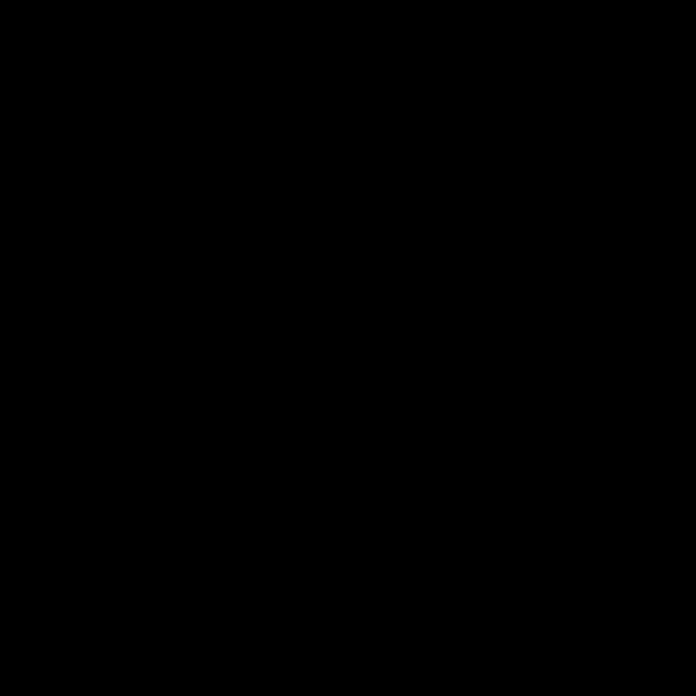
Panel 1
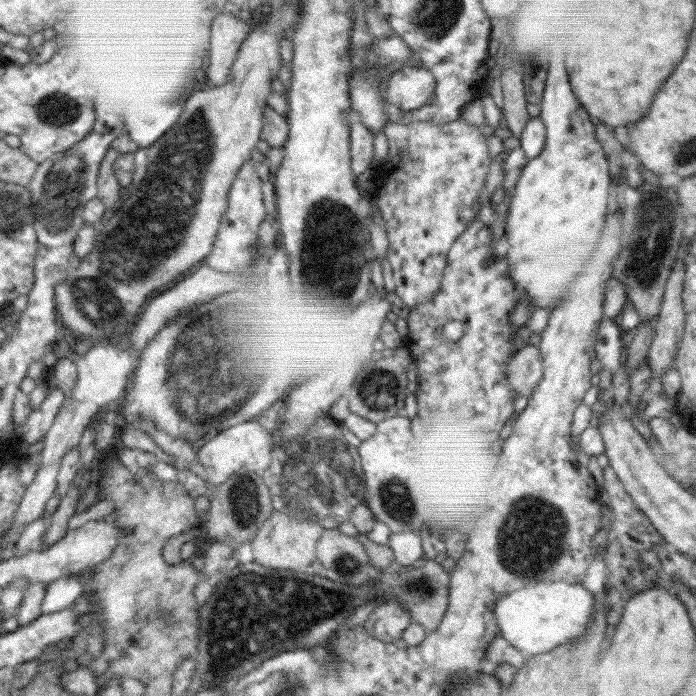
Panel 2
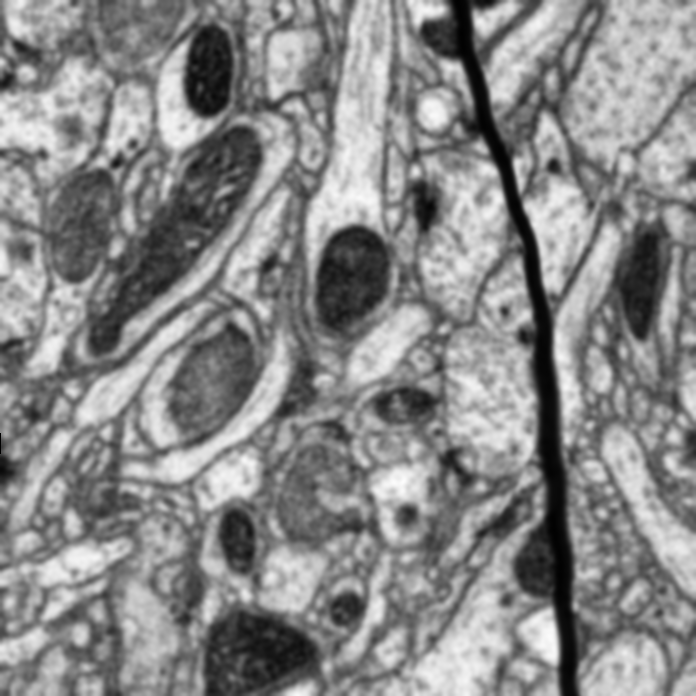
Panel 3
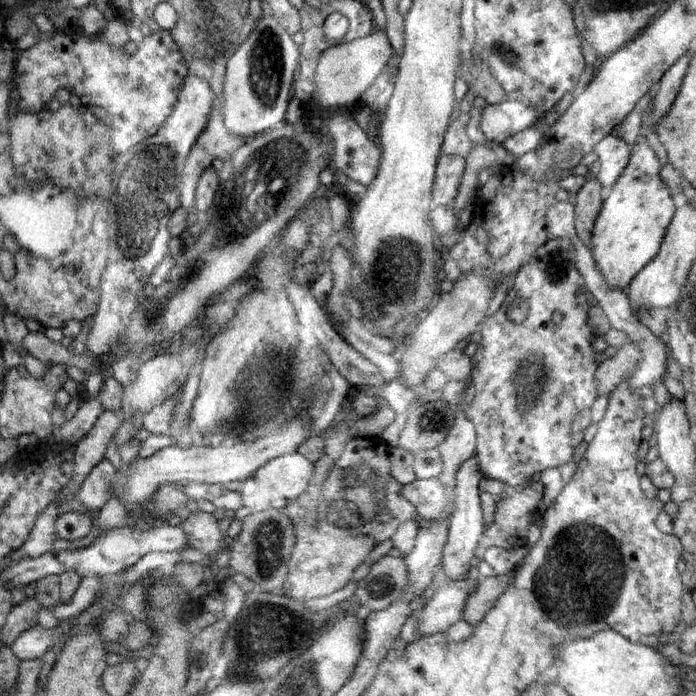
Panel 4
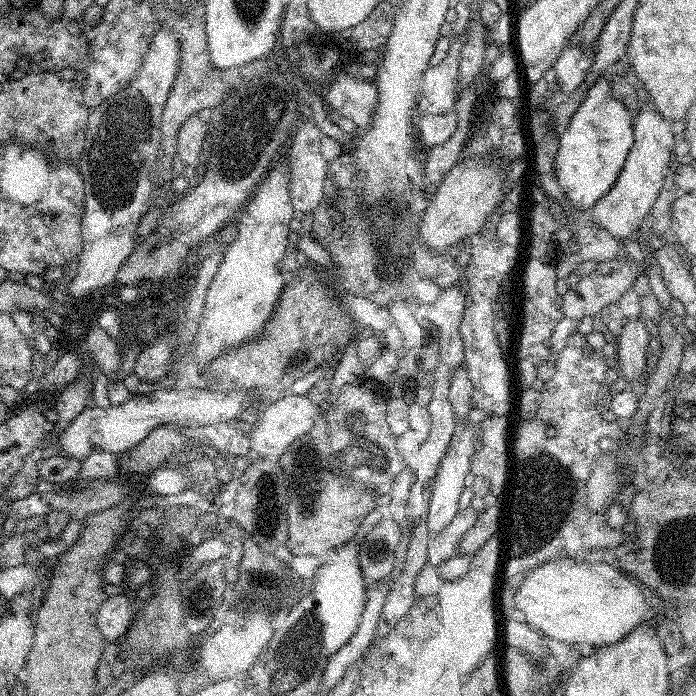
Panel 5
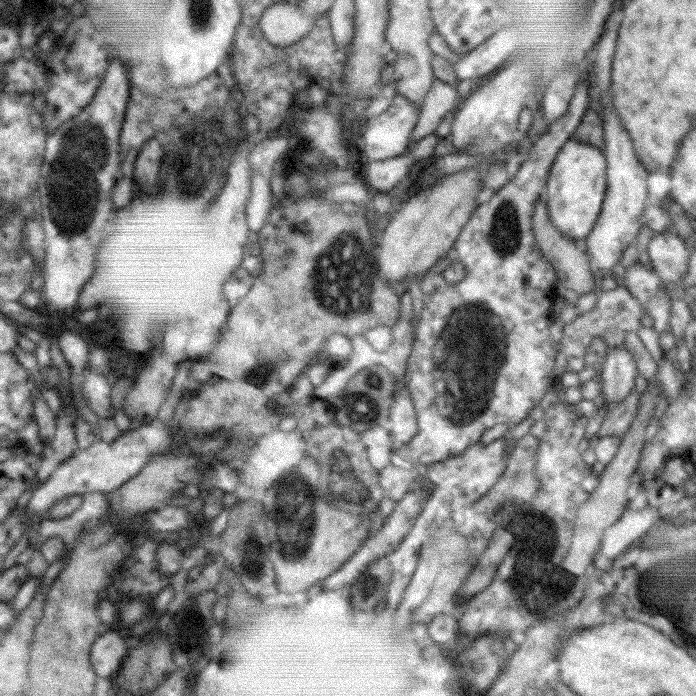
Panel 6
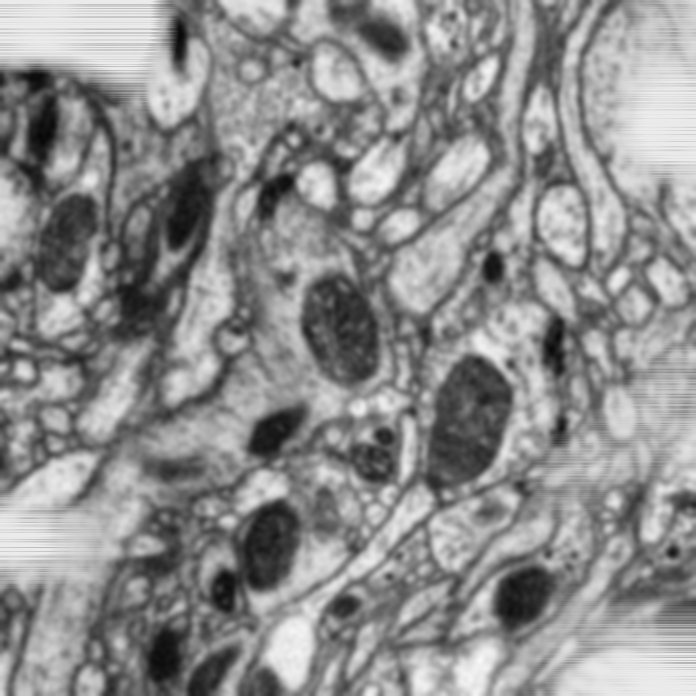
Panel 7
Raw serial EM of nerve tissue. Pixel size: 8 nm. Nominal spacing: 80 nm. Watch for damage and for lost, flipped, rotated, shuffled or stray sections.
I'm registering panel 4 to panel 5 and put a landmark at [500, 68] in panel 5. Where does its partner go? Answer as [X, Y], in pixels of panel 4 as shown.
[513, 155]

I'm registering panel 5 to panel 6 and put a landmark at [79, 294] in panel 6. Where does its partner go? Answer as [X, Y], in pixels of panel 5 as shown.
[121, 270]

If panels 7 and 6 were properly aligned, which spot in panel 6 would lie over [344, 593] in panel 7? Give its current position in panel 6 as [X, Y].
[377, 571]

